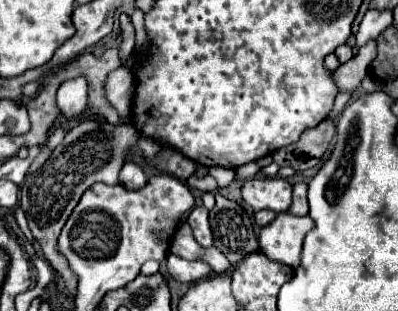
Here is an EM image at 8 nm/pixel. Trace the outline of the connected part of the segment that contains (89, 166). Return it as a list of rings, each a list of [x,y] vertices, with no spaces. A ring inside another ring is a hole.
[[[97,117],[83,119],[65,135],[63,143],[51,153],[51,157],[47,159],[49,163],[45,163],[37,173],[27,175],[21,185],[19,207],[27,215],[29,229],[33,233],[35,241],[41,245],[47,261],[65,279],[65,285],[71,293],[75,293],[75,275],[69,271],[63,255],[55,249],[57,237],[87,187],[91,187],[97,181],[103,181],[107,185],[117,183],[119,171],[125,163],[125,155],[137,143],[139,137],[141,135],[133,125],[125,125],[125,123],[113,125],[113,123],[101,121]]]

